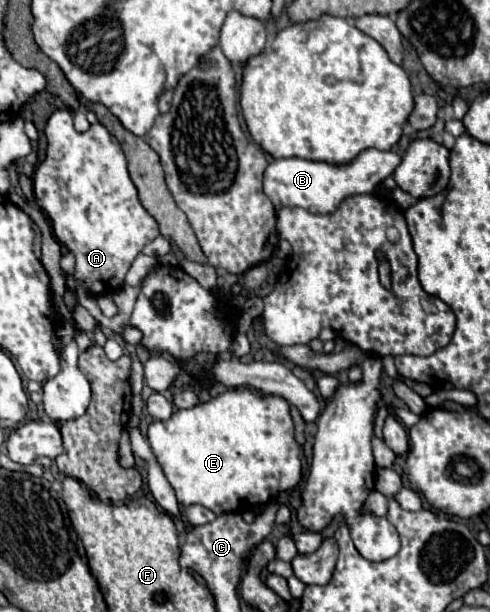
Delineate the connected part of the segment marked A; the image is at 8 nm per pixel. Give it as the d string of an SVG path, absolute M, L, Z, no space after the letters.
M57 110L49 118L45 134L47 156L33 176L35 200L49 216L57 240L63 242L67 250L75 254L75 282L91 296L115 294L125 286L125 274L131 268L135 256L141 252L141 248L159 236L159 226L141 206L137 190L127 174L127 162L119 148L119 142L107 132L103 124L95 122L87 132L79 134L73 128L73 114L69 110Z

